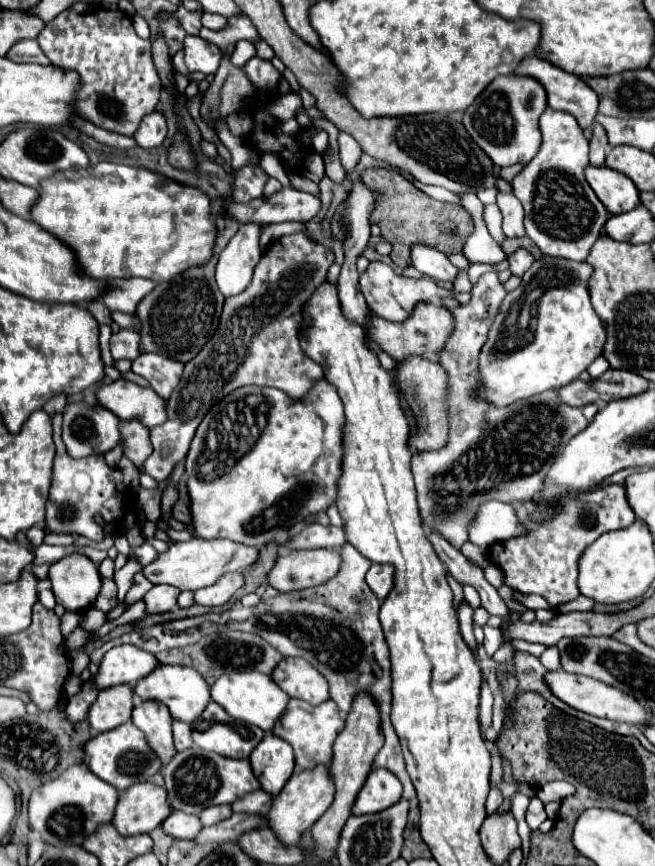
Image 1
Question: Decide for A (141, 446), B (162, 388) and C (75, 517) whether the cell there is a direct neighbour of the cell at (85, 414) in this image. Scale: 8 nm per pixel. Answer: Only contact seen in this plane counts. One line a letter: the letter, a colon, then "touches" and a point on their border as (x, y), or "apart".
A: touches (120, 431)
B: apart
C: touches (66, 448)

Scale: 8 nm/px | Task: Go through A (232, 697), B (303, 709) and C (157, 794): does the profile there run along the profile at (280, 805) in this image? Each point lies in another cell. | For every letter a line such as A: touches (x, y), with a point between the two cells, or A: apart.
A: apart
B: touches (312, 768)
C: apart

